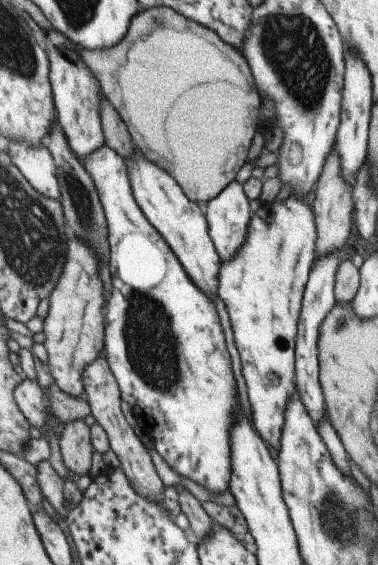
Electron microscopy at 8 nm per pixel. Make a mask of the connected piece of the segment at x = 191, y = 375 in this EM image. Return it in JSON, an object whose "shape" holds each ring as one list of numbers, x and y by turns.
{"shape":[[105,144,101,149,94,151,89,157,83,159,84,170,90,174,96,194,98,195,100,206,106,221,106,234,108,245,108,272,110,275,110,295,104,306,104,332,102,337,102,350,99,356,105,360,115,383,117,384,120,400,125,401,131,409,137,424,142,430,147,430,150,442,155,447,157,454,163,462,180,477,189,479,205,490,213,494,221,494,228,490,232,472,232,462,230,460,230,432,234,423,240,416,241,409,236,392,236,383,233,379,230,358,225,347,221,324,217,316,216,309,203,291,193,283,184,272,184,269,177,261,164,239,155,231,155,228,143,217,141,210,137,207,132,193,130,192,129,182,124,168,123,158,110,150]]}

